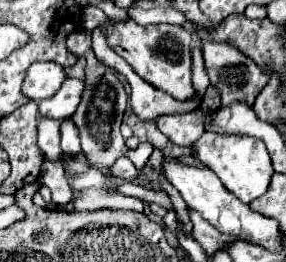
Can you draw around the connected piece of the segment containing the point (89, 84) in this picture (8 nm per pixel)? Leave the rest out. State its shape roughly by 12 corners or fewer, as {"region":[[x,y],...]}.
{"region":[[94,53],[70,121],[82,153],[110,177],[126,149],[126,91]]}

